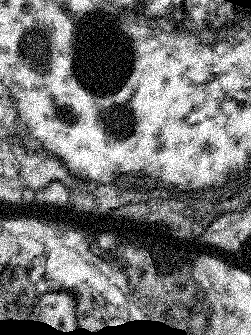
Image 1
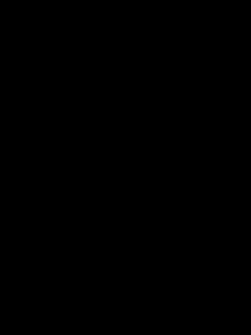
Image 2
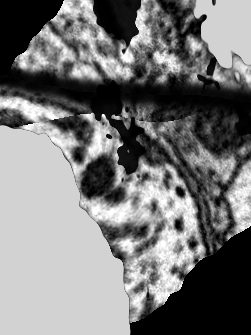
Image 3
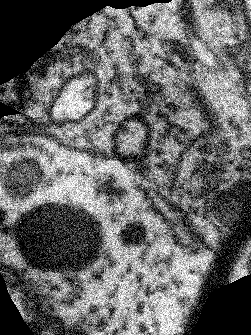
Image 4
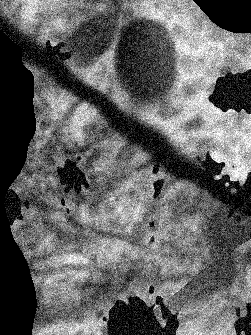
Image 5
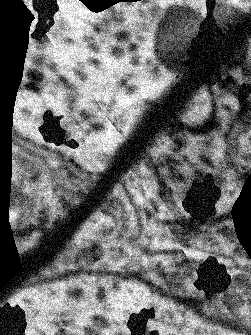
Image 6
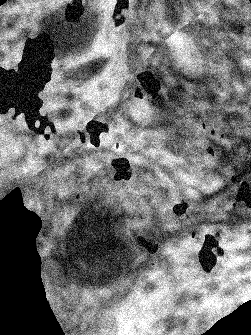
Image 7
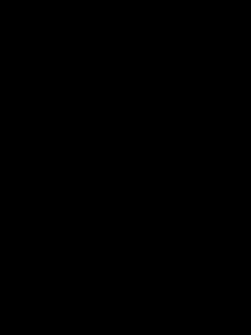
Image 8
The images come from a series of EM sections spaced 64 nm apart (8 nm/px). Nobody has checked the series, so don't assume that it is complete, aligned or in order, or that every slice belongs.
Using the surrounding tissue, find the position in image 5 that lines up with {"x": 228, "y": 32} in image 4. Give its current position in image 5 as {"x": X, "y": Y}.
{"x": 68, "y": 296}

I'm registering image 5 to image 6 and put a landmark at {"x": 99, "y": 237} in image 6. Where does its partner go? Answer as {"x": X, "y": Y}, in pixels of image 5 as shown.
{"x": 190, "y": 236}

